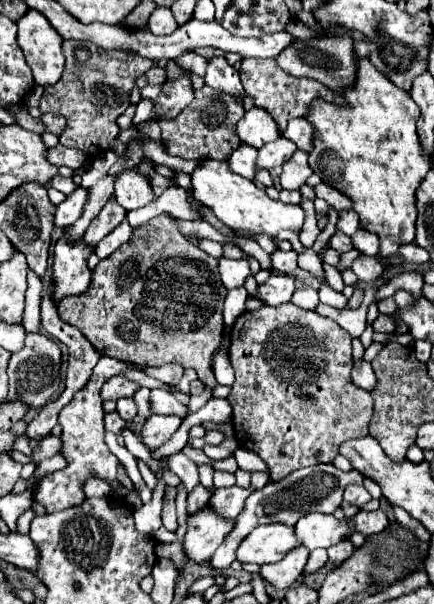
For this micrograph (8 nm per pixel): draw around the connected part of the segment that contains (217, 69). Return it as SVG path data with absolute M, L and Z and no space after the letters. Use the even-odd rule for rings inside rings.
M213 57L209 59L209 67L205 73L205 83L217 91L229 93L235 99L241 99L245 95L239 71L233 69L223 57Z

